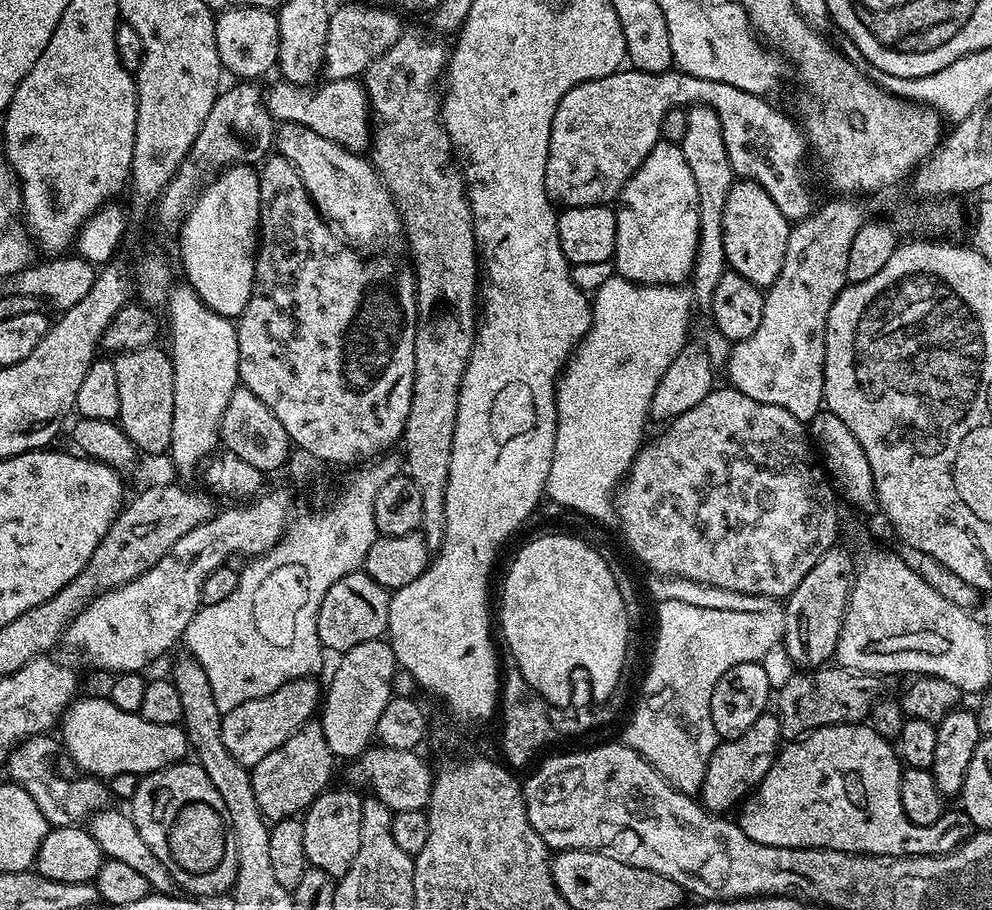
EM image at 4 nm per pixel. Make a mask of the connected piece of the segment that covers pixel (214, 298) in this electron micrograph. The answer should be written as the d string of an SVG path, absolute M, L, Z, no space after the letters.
M234 164L212 177L197 191L187 212L184 213L180 232L180 264L184 267L183 279L198 294L198 298L222 316L239 318L250 302L256 253L258 251L258 233L260 230L260 177L255 167L246 164Z

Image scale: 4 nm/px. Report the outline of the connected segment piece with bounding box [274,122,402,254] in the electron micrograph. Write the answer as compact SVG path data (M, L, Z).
M298 122L276 124L274 148L279 155L286 157L295 166L309 198L316 206L316 211L351 247L361 253L372 254L375 253L372 252L375 248L382 247L387 240L401 235L402 221L396 210L396 201L393 200L388 187L380 179L380 173L363 155L352 152L349 148L343 148L341 144L330 142L330 138L322 138L322 134L314 134L314 130Z

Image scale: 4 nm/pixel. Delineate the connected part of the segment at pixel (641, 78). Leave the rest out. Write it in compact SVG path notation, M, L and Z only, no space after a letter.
M621 70L570 89L558 102L552 119L544 179L548 199L564 208L615 201L646 154L661 143L662 118L671 108L693 103L692 87L692 77L679 70Z

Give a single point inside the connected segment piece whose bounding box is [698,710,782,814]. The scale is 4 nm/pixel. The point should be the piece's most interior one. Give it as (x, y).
(736, 768)

